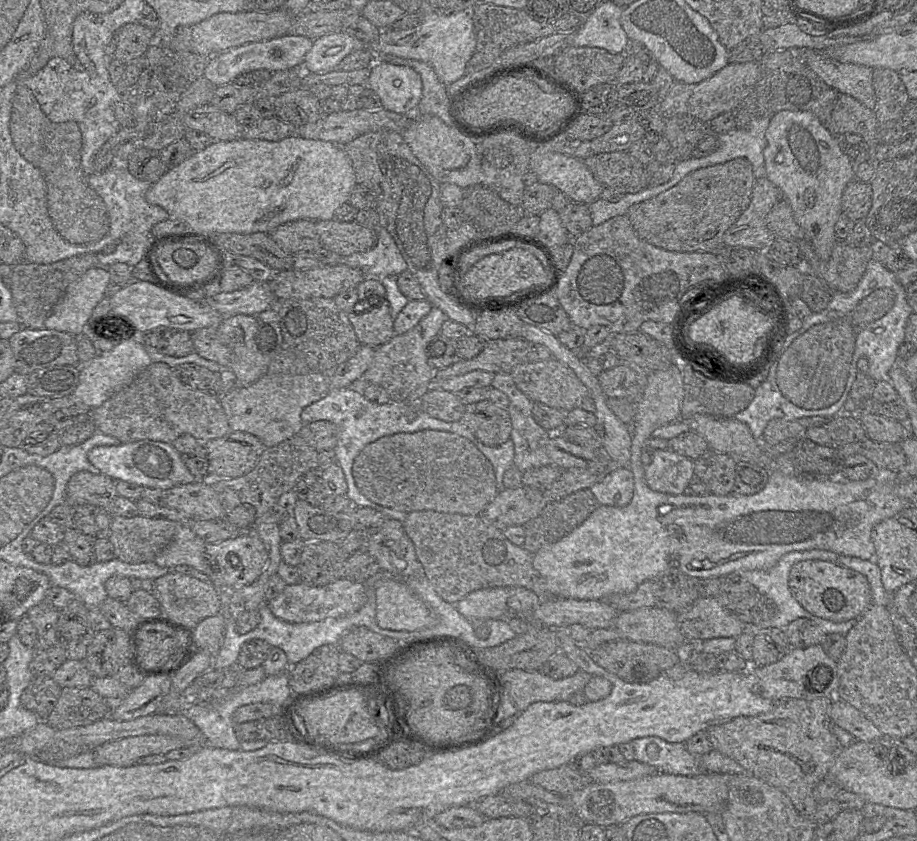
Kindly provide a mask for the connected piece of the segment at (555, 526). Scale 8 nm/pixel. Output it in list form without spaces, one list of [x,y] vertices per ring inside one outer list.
[[[582,489],[561,500],[548,502],[534,519],[523,525],[523,548],[535,554],[579,527],[600,504],[589,489]]]

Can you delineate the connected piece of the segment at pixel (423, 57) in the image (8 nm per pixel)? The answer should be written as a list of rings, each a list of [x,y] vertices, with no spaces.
[[[427,7],[422,12],[423,20],[413,28],[381,29],[376,56],[394,55],[422,61],[434,69],[443,84],[449,85],[466,74],[467,64],[475,51],[476,37],[471,12],[438,12]]]

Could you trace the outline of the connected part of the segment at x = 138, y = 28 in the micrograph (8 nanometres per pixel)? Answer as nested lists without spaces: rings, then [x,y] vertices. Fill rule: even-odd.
[[[139,23],[126,24],[117,31],[118,45],[113,58],[123,64],[145,56],[149,46],[158,40],[158,32]]]

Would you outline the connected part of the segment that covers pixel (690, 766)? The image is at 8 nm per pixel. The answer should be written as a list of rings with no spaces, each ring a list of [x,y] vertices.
[[[659,737],[632,740],[635,760],[655,767],[658,773],[693,777],[701,773],[698,757],[688,752],[686,744],[670,743]]]

